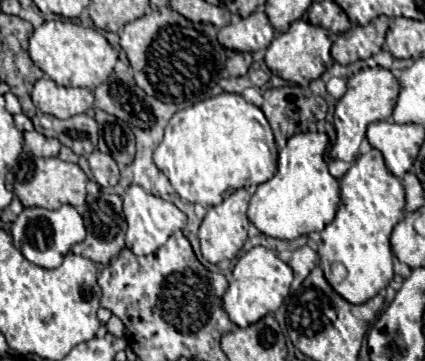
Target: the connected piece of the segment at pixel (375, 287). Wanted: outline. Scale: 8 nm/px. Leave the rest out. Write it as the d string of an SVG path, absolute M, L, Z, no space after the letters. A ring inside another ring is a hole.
M370 150L368 154L358 156L350 170L344 174L340 180L340 206L336 210L336 218L321 231L322 238L317 253L320 258L320 268L322 269L329 284L350 304L362 304L376 296L380 290L388 286L388 282L394 276L392 270L392 250L390 250L390 232L394 224L398 224L404 218L404 188L400 180L390 174L384 166L384 158L378 150ZM334 264L344 264L348 270L348 276L344 280L338 280L332 274Z

